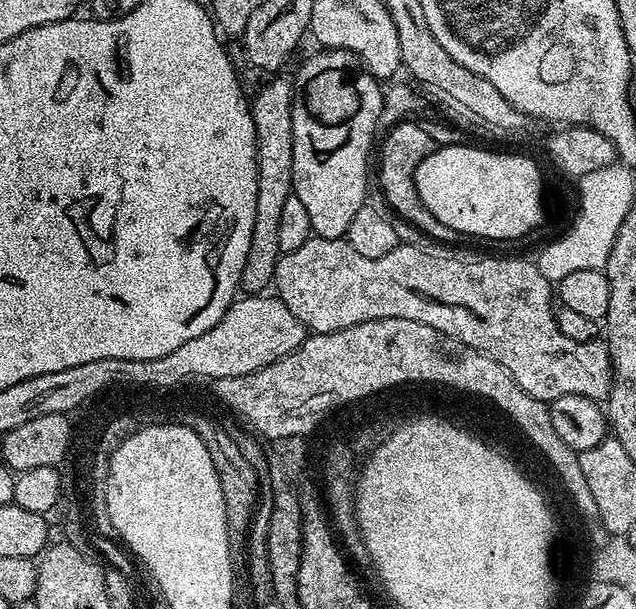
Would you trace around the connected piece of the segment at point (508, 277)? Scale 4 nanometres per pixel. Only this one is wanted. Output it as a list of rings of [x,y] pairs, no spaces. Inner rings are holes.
[[[312,236],[307,243],[303,243],[303,247],[295,247],[295,251],[282,253],[277,258],[272,288],[275,290],[276,296],[280,297],[281,302],[287,307],[287,311],[291,311],[291,315],[295,315],[295,319],[299,319],[299,323],[303,323],[306,330],[313,333],[334,333],[335,331],[346,329],[352,325],[358,325],[364,321],[387,319],[388,317],[411,319],[415,323],[427,323],[427,327],[435,327],[435,331],[451,335],[455,339],[459,339],[463,343],[467,343],[471,347],[475,347],[479,351],[491,355],[491,359],[503,363],[503,367],[507,367],[507,371],[511,371],[515,383],[519,383],[519,387],[523,387],[523,391],[527,391],[527,395],[531,395],[535,399],[548,403],[559,399],[563,395],[583,395],[587,399],[601,403],[608,398],[611,387],[613,386],[613,364],[611,363],[608,345],[601,339],[594,339],[592,341],[567,339],[567,335],[563,335],[563,331],[559,331],[555,316],[554,286],[541,274],[536,263],[532,260],[524,261],[524,256],[521,255],[469,258],[459,257],[455,254],[457,253],[455,251],[445,252],[449,253],[432,253],[431,250],[424,249],[421,245],[405,245],[405,243],[399,243],[395,247],[395,251],[390,251],[390,253],[383,255],[380,259],[366,259],[364,255],[359,255],[359,251],[355,251],[355,247],[351,247],[351,243],[347,240],[323,239],[322,237]]]

